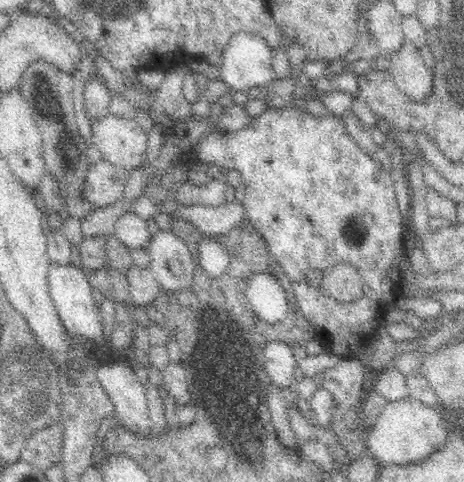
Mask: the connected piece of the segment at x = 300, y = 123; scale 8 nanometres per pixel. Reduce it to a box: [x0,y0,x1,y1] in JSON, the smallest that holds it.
[194,106,407,358]

